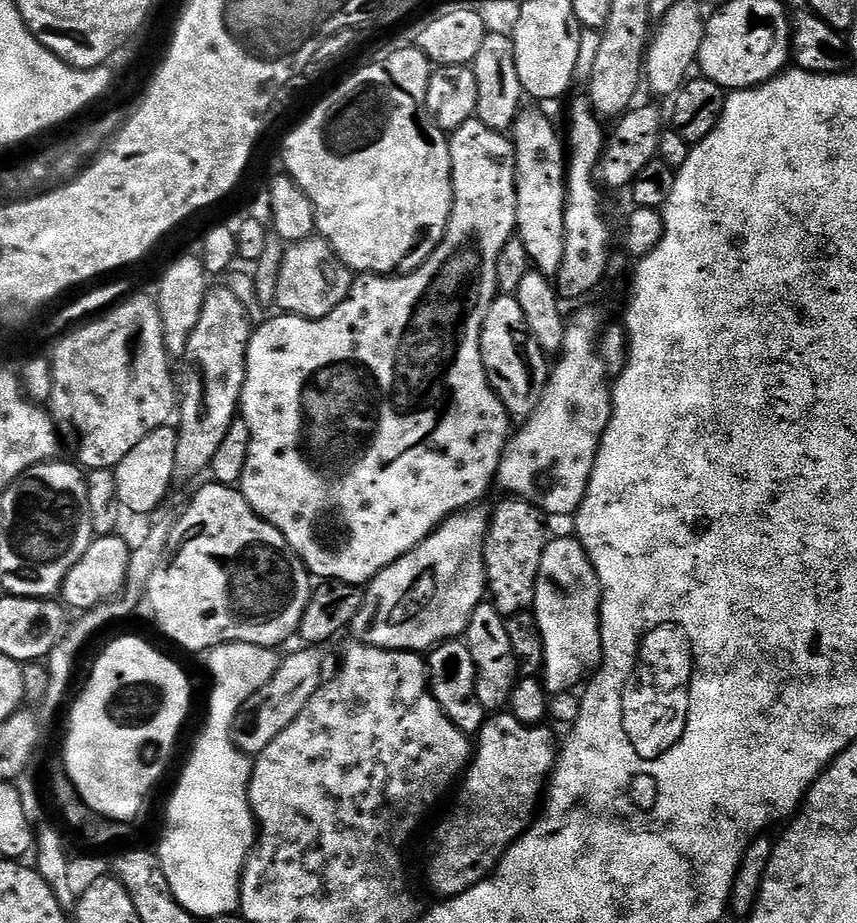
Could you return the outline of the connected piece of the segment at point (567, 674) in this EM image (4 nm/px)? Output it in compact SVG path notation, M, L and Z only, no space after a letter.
M568 536L549 539L545 543L536 574L536 596L530 609L544 647L542 685L548 694L570 691L602 659L600 584L596 581L596 571L592 569L584 547L579 540Z

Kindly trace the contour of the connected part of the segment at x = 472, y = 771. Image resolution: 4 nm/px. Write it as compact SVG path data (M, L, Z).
M511 714L496 716L493 720L492 717L485 719L475 737L470 763L459 781L460 793L457 794L452 809L441 818L440 825L436 828L436 849L429 854L428 865L424 868L424 876L428 879L429 886L437 892L437 897L451 898L462 894L492 871L501 849L522 835L537 815L542 791L554 767L555 757L552 736L544 726L526 725Z

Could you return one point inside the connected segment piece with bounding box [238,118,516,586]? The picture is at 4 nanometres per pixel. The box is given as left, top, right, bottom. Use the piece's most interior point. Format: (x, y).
(366, 429)

